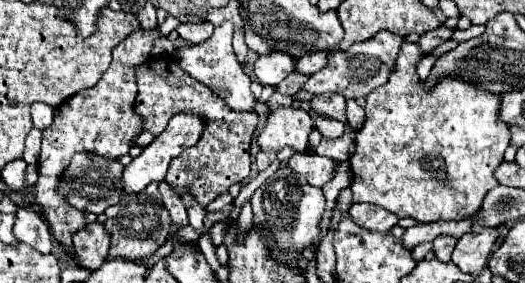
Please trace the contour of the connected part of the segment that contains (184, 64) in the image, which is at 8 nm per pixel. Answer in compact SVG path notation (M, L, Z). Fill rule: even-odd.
M223 23L217 25L213 29L213 35L209 39L205 39L203 43L197 45L187 45L187 47L179 47L175 51L175 59L181 65L181 69L185 73L189 73L193 79L201 81L203 85L207 85L213 93L217 93L217 97L221 97L231 109L237 111L253 111L253 103L255 97L249 91L251 79L249 75L243 71L243 67L239 65L233 47L231 47L231 39L233 39L233 25Z

